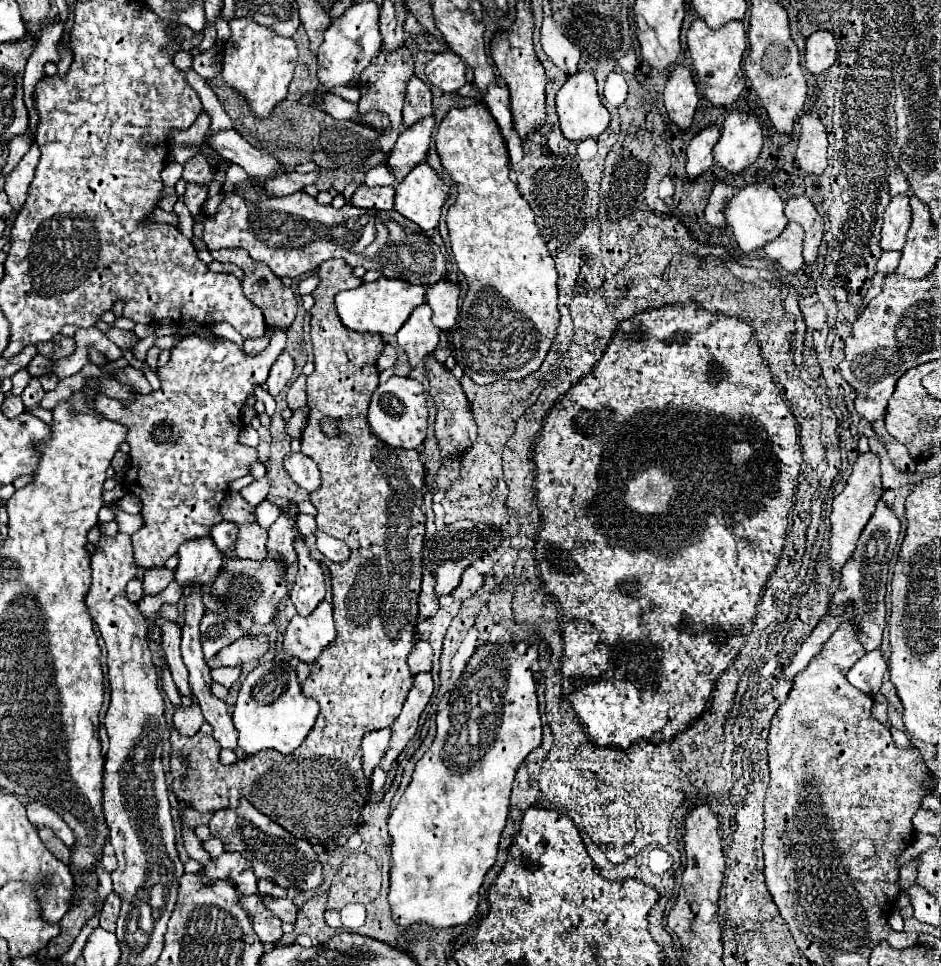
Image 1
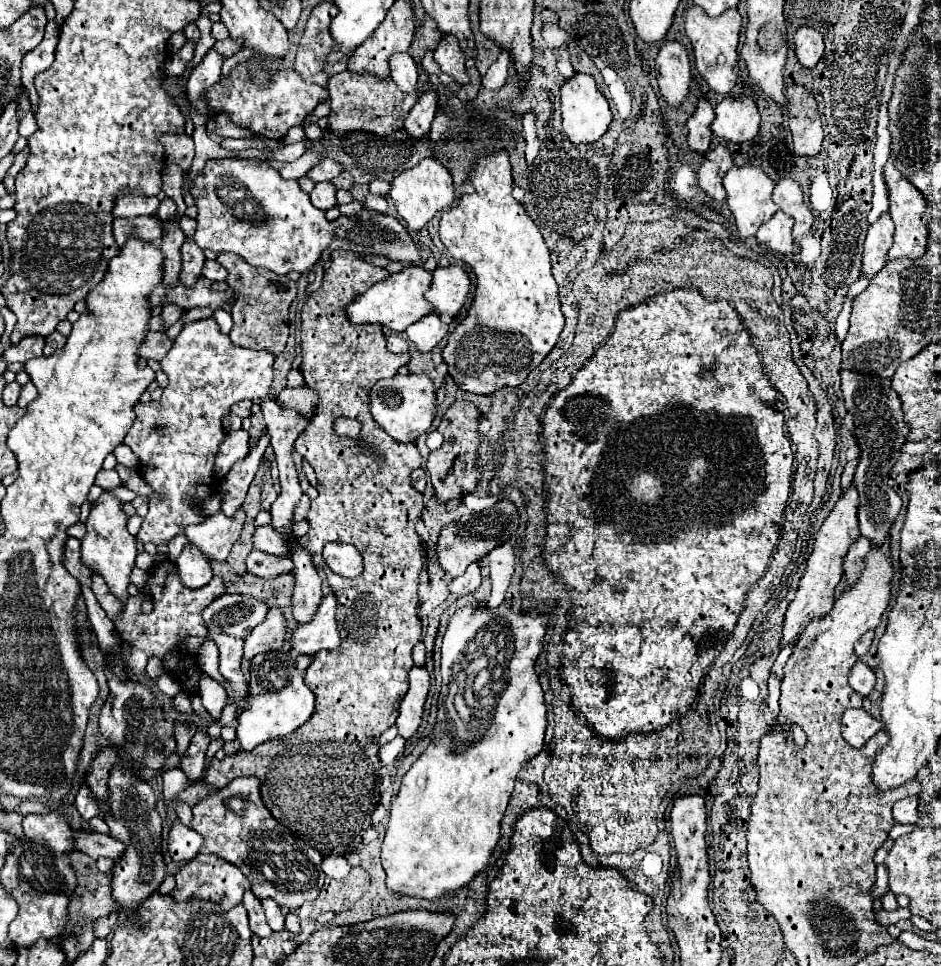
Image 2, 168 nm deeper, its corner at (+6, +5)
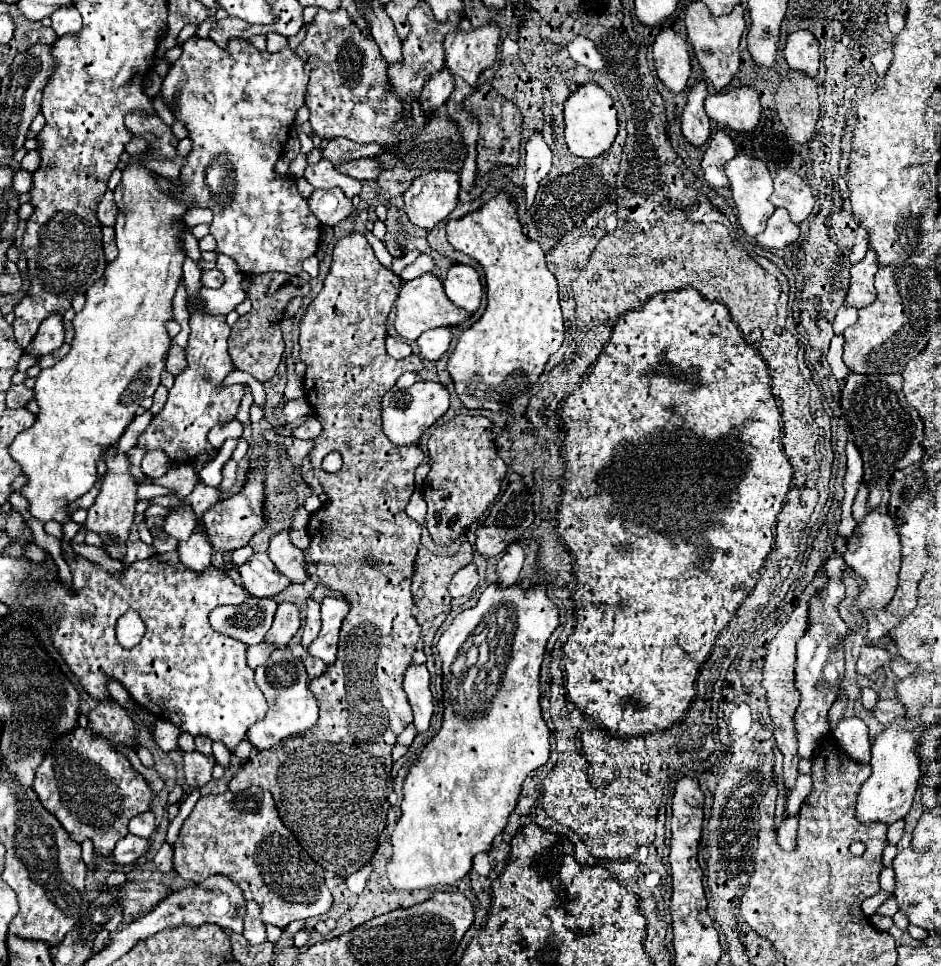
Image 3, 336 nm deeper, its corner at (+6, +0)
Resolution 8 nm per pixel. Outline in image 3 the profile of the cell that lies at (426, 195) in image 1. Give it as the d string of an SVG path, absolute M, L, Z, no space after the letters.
M429 172L411 182L403 194L405 214L409 220L425 230L431 230L439 220L447 218L457 206L459 176L455 172Z

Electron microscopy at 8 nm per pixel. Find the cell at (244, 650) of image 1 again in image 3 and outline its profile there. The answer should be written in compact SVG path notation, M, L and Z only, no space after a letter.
M281 602L275 612L275 622L265 636L265 642L277 644L277 648L287 648L287 642L295 636L299 626L301 626L301 618L297 606L289 602Z

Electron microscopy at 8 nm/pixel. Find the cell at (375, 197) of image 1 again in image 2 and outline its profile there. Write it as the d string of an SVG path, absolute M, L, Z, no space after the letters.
M369 193L363 205L365 205L367 209L377 211L377 213L385 213L385 211L387 211L387 199L381 197L381 195L371 195L371 193Z

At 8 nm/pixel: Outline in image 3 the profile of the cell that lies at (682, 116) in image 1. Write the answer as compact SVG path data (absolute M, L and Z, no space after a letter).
M663 30L653 44L653 60L659 80L673 94L683 92L691 74L687 42L677 32Z

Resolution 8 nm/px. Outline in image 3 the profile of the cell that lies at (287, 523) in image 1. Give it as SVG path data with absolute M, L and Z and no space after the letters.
M267 552L253 554L245 564L239 566L239 574L249 594L259 598L279 594L289 586L289 580L283 574L279 574L275 564L269 560Z

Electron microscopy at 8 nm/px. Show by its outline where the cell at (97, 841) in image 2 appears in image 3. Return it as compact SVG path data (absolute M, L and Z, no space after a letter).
M127 834L121 842L117 842L117 846L113 848L113 852L107 856L107 860L111 860L117 866L127 866L133 864L143 852L147 852L149 842L145 838Z

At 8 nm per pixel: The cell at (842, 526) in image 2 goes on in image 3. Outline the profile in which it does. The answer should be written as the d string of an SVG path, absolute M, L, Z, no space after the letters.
M825 562L819 566L813 582L805 588L805 592L799 598L797 608L793 610L791 618L785 622L785 626L779 630L779 634L771 640L769 648L767 648L767 656L765 656L765 670L763 670L763 688L767 692L767 704L769 704L769 714L773 718L773 726L775 726L775 740L777 746L785 758L783 762L783 772L785 772L785 786L793 788L795 780L797 780L797 762L799 762L799 754L797 754L797 730L795 730L795 712L801 700L801 692L795 686L795 648L797 648L797 640L801 640L801 636L805 636L805 628L809 628L809 600L813 596L817 596L817 588L821 588L821 584L825 584Z

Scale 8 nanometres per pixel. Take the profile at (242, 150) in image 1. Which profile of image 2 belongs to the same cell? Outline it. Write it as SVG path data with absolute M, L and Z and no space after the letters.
M305 151L297 161L293 163L281 163L281 161L269 161L271 167L279 169L281 177L285 179L301 179L305 177L319 161L323 159L321 153L315 153L315 151Z

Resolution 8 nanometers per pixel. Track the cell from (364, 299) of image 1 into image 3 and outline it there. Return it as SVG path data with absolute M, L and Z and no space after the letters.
M423 274L411 282L405 282L401 286L401 292L399 292L399 298L395 302L395 330L399 332L399 336L403 336L405 340L413 342L417 340L425 330L431 330L431 328L439 328L439 326L457 326L457 324L463 324L469 314L461 308L457 308L443 292L443 284L437 276L433 274Z

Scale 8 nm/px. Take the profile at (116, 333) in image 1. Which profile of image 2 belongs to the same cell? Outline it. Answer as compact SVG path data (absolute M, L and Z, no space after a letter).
M151 331L151 333L147 333L147 339L141 345L139 353L147 361L149 359L161 361L167 355L167 351L171 349L171 345L173 345L173 339L171 337L167 337L165 333L159 333L159 331Z

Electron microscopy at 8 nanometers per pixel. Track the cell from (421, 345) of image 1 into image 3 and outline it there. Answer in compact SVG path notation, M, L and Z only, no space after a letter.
M433 328L429 332L423 332L417 338L421 356L425 360L433 360L433 362L437 362L443 356L443 352L449 348L449 342L451 342L449 328Z

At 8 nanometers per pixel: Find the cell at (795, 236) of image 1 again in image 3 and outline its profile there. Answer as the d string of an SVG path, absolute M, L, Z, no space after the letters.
M777 208L775 214L769 218L765 232L761 232L755 240L769 250L781 250L789 244L793 244L799 236L799 226L795 226L789 218L789 212L785 208Z

